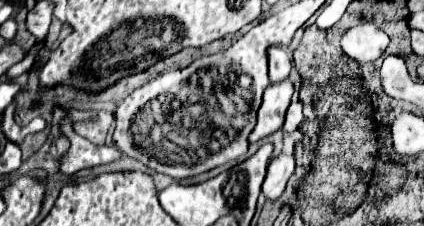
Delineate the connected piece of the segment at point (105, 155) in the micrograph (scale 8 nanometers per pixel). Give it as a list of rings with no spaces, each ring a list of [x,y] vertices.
[[[69,117],[61,121],[60,131],[71,141],[70,151],[62,157],[62,167],[60,167],[60,171],[66,175],[72,175],[80,169],[88,169],[96,165],[108,165],[126,157],[116,147],[94,145],[88,139],[78,137]]]

